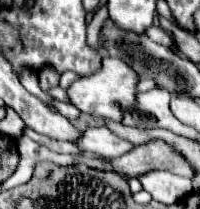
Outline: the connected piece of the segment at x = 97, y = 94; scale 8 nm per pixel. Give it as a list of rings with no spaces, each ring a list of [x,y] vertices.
[[[105,56],[99,72],[95,72],[93,76],[75,80],[67,92],[73,106],[77,106],[81,112],[93,114],[97,118],[111,118],[111,120],[121,122],[125,110],[131,110],[131,106],[135,106],[137,82],[139,82],[139,74],[135,74],[135,70],[127,62]]]

